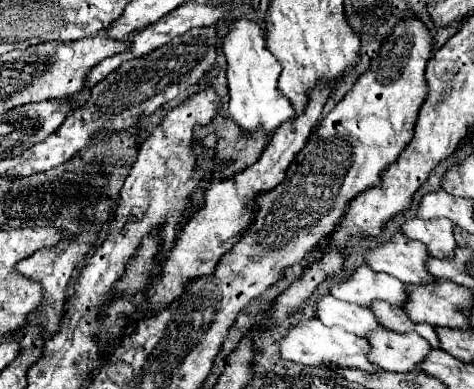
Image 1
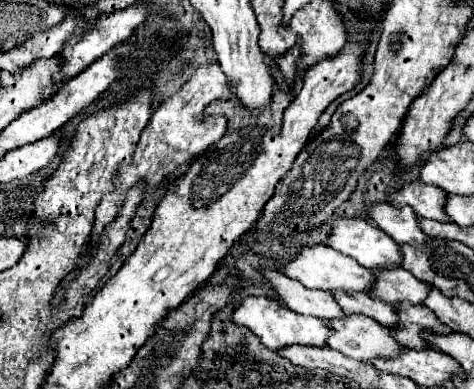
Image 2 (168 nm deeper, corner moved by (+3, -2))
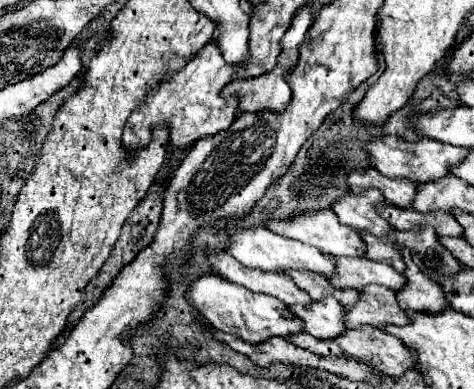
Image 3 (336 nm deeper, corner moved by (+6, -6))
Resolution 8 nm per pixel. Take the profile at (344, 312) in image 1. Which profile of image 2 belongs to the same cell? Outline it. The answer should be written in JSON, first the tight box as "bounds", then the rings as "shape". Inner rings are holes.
{"bounds":[264,270,344,322],"shape":[[[264,270],[266,280],[272,284],[272,288],[282,296],[282,300],[288,304],[290,310],[304,316],[316,316],[324,322],[330,322],[334,318],[344,318],[344,310],[336,302],[336,298],[330,292],[310,290],[298,280],[292,280],[284,276],[282,272]]]}

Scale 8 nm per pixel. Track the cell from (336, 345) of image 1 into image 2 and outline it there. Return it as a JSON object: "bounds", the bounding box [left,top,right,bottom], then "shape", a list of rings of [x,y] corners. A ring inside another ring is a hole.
{"bounds":[232,296,332,352],"shape":[[[252,296],[246,298],[236,310],[234,310],[234,318],[232,318],[238,326],[246,326],[250,328],[256,336],[260,336],[262,344],[274,352],[278,352],[280,348],[288,348],[294,344],[300,346],[314,346],[314,348],[326,348],[328,346],[328,336],[332,334],[332,328],[322,322],[320,318],[312,318],[312,316],[300,316],[296,312],[292,312],[286,306],[280,306],[274,300],[268,300],[264,296]]]}

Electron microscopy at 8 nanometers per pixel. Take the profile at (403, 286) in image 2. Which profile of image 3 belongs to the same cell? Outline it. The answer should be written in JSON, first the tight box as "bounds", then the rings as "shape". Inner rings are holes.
{"bounds":[327,260,405,290],"shape":[[[333,260],[337,264],[337,272],[327,280],[335,288],[363,288],[365,284],[379,284],[391,290],[401,290],[405,286],[405,276],[399,274],[395,268],[373,262],[373,260]]]}

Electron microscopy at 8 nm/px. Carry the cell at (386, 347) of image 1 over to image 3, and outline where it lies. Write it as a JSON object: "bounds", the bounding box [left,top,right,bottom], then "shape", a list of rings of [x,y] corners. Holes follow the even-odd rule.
{"bounds":[289,296,345,340],"shape":[[[323,296],[321,300],[315,300],[313,304],[307,304],[305,308],[289,308],[289,316],[297,316],[297,320],[305,322],[305,332],[327,340],[327,338],[335,338],[345,330],[343,324],[343,306],[333,298],[333,296]]]}

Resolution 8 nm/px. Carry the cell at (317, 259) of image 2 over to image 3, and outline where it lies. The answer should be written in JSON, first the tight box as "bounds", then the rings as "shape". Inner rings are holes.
{"bounds":[225,226,335,276],"shape":[[[263,226],[241,228],[241,230],[233,232],[229,242],[225,244],[225,250],[233,258],[237,258],[241,264],[245,264],[249,268],[261,268],[267,272],[281,272],[283,274],[285,268],[295,268],[295,270],[311,270],[311,272],[317,272],[321,276],[329,276],[335,268],[333,260],[329,256],[321,254],[317,248],[301,244],[297,240],[289,240],[285,236],[279,236],[279,234],[275,234]]]}

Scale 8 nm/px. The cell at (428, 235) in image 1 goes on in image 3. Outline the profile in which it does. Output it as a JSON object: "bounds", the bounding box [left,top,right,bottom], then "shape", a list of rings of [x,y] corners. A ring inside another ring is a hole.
{"bounds":[331,188,391,236],"shape":[[[367,188],[361,194],[349,192],[343,198],[335,200],[331,210],[337,214],[341,224],[347,224],[357,230],[367,230],[375,236],[385,236],[391,232],[391,226],[375,210],[375,204],[385,204],[385,202],[387,200],[383,198],[381,192]]]}

